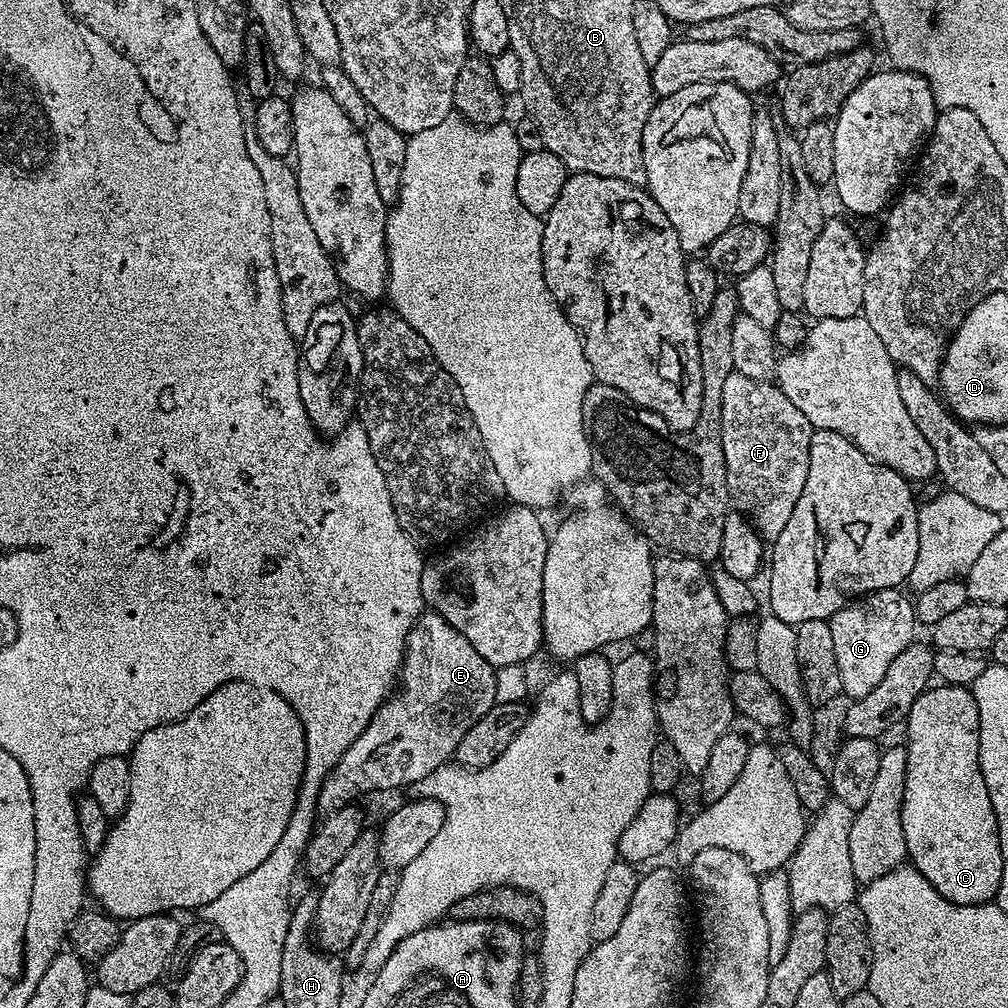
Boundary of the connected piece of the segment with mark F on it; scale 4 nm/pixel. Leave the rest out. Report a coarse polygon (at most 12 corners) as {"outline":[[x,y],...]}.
{"outline":[[735,370],[720,433],[731,507],[782,534],[813,426],[775,383]]}

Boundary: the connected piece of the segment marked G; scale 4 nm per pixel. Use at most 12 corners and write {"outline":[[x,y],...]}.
{"outline":[[900,588],[828,621],[842,693],[861,700],[916,639]]}

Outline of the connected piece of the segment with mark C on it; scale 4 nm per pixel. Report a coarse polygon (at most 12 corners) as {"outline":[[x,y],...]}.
{"outline":[[972,689],[910,706],[902,834],[942,898],[986,904],[1002,846]]}

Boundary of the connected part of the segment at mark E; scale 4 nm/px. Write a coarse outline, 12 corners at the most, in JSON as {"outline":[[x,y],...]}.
{"outline":[[418,621],[424,677],[397,691],[320,788],[415,786],[498,703],[497,669]]}

